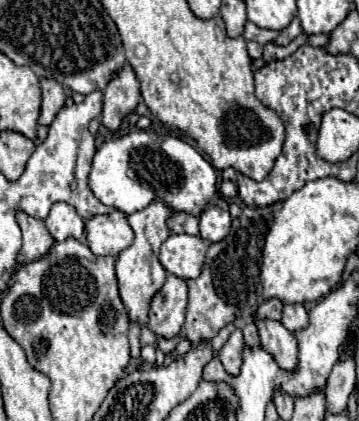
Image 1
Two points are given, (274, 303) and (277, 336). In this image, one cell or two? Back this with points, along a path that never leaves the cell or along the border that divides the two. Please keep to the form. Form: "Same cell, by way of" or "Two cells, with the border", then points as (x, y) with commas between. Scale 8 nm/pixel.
Two cells, with the border (255, 315), (261, 319), (269, 318), (272, 320), (280, 321)

